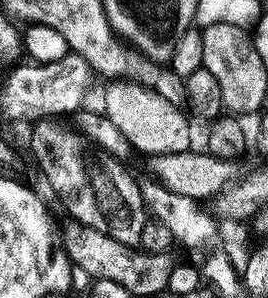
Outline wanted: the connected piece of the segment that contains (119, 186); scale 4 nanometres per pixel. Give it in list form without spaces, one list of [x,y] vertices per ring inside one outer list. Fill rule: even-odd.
[[[40,118],[32,124],[32,156],[38,167],[44,171],[52,192],[64,203],[64,208],[73,216],[77,225],[93,228],[123,244],[139,245],[146,209],[141,187],[132,181],[125,165],[105,152],[99,145],[88,140],[80,131],[67,123],[59,124],[56,118]]]

